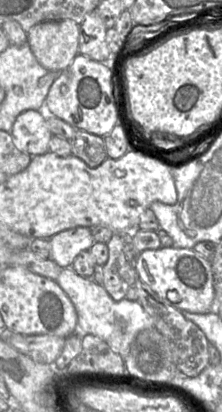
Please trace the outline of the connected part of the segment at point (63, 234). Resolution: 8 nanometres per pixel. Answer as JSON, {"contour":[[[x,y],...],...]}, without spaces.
{"contour":[[[78,226],[60,231],[49,238],[50,259],[60,267],[71,267],[74,258],[95,243],[89,227]]]}

